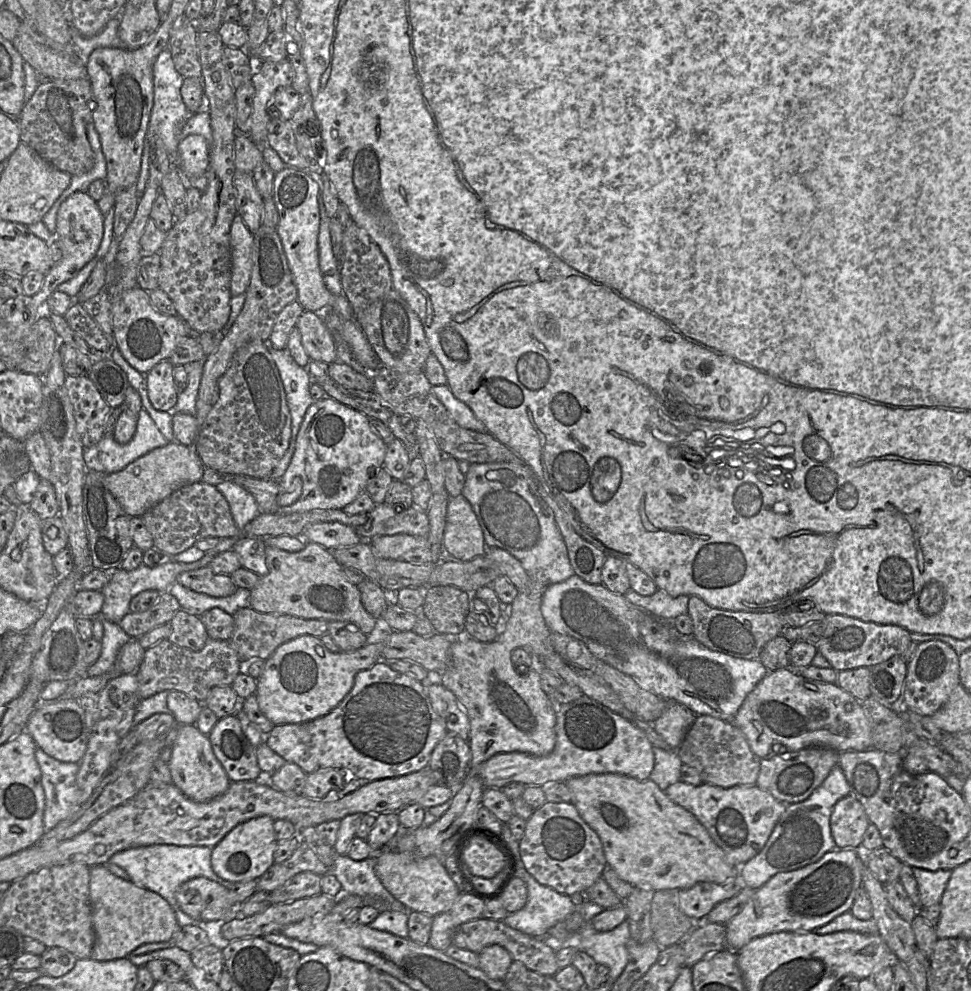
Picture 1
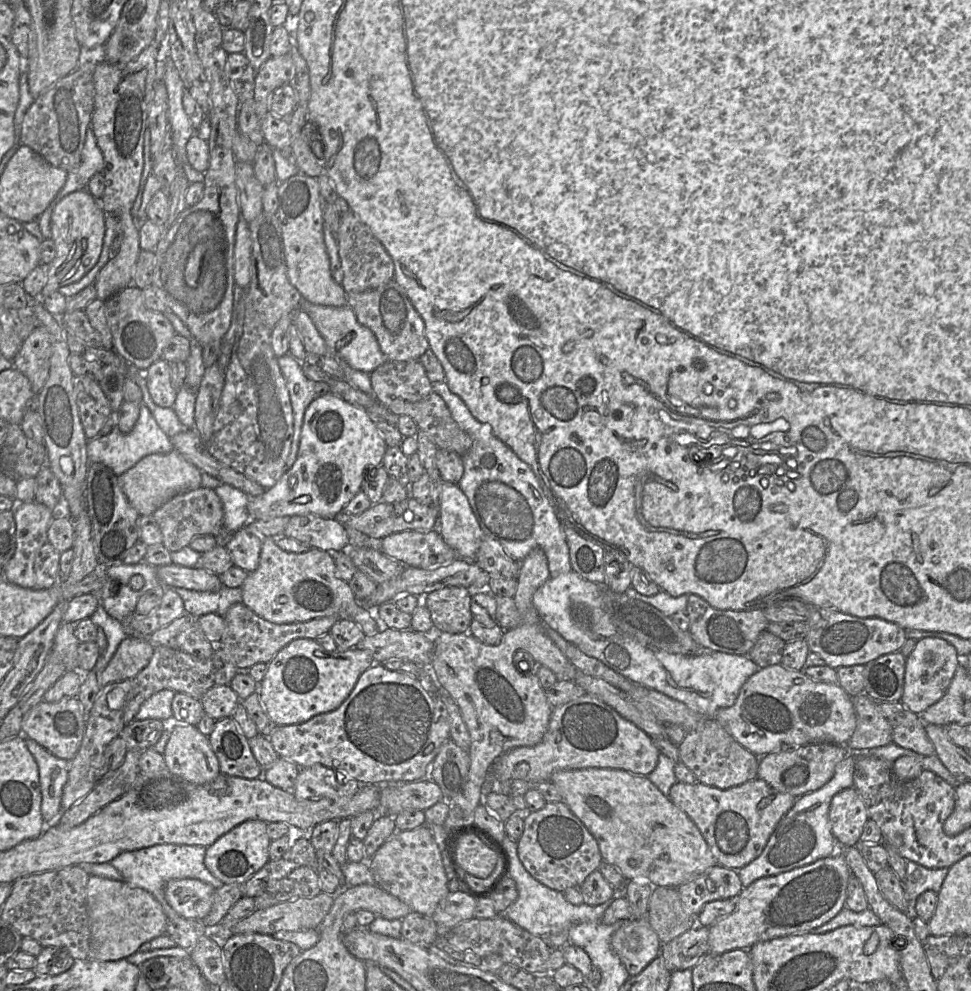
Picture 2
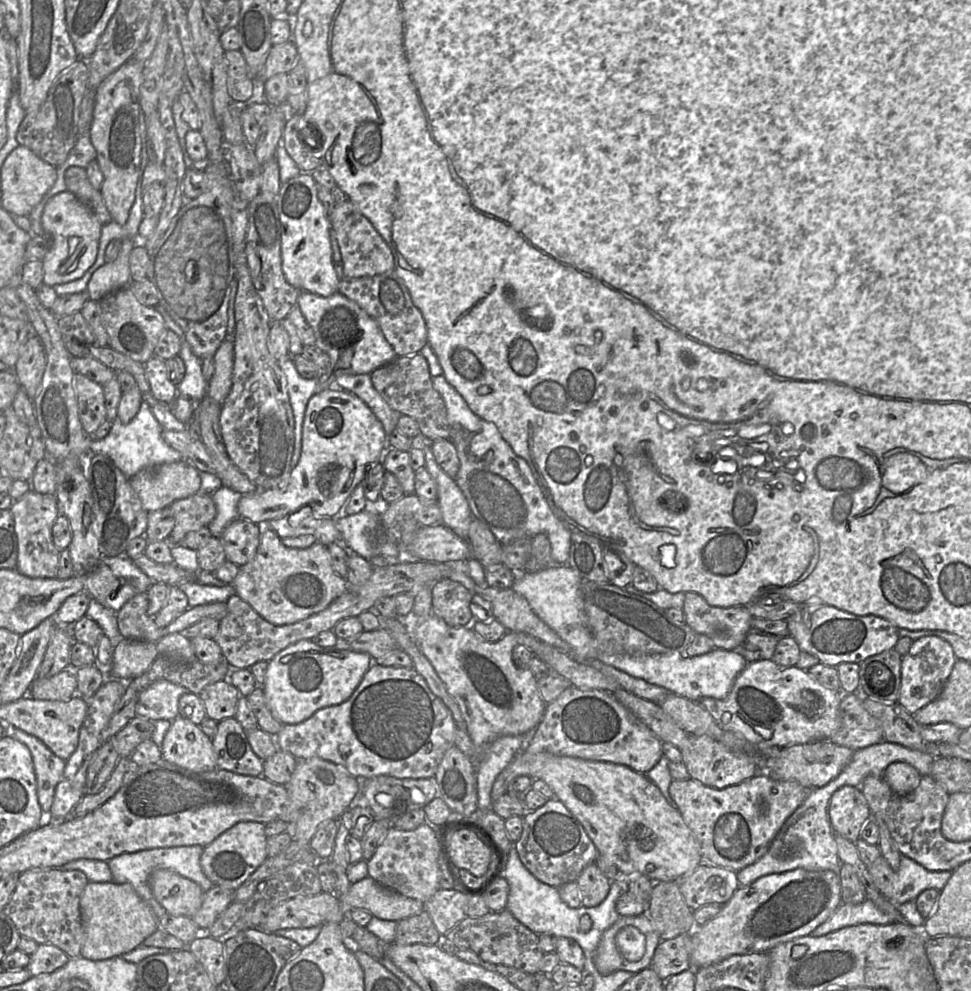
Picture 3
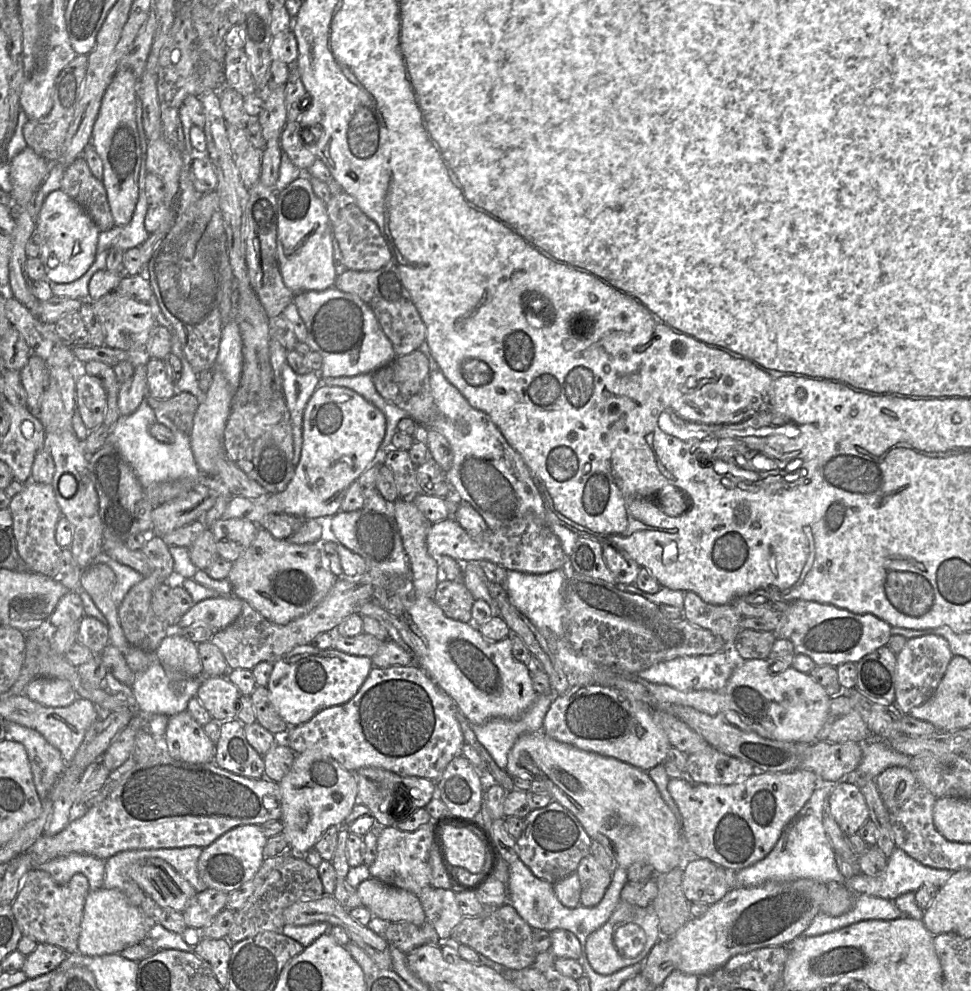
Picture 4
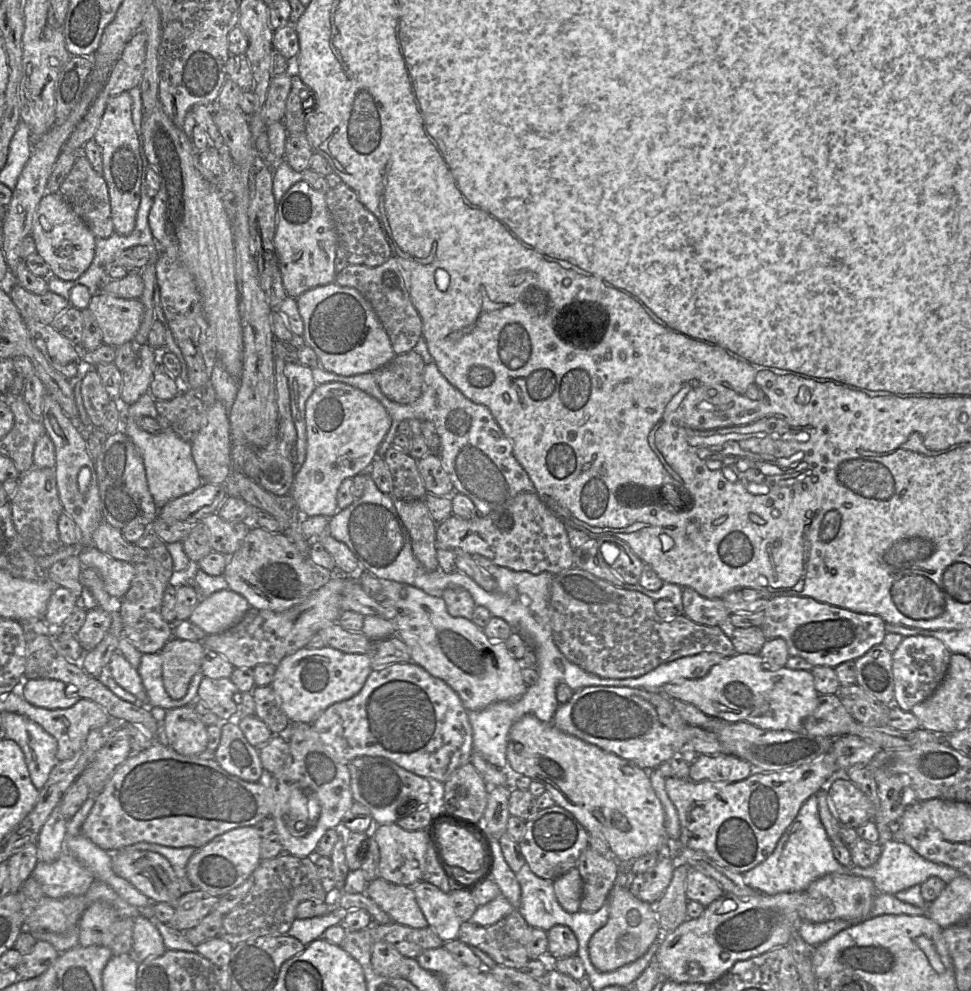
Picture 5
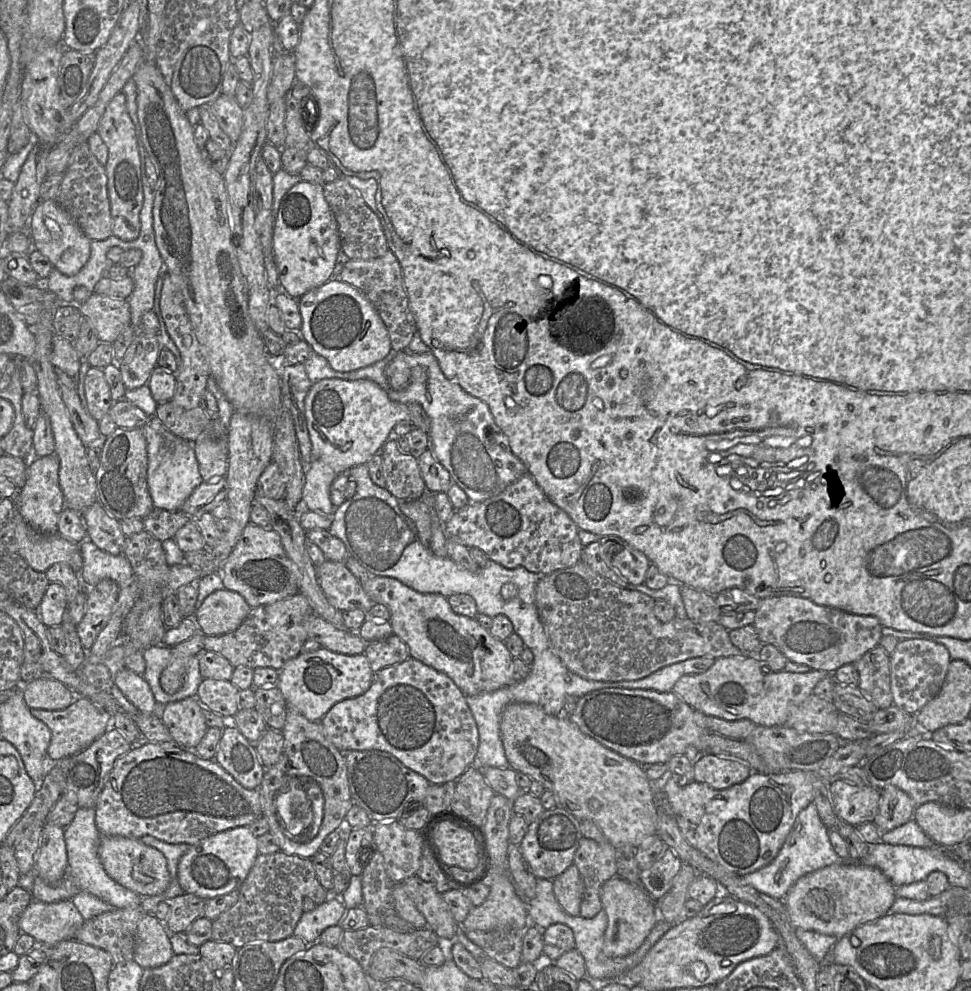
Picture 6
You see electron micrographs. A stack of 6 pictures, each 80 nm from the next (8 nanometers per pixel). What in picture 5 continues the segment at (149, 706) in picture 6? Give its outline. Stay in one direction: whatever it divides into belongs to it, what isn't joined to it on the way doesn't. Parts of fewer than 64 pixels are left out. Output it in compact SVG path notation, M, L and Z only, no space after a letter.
M116 651L108 663L114 681L124 690L133 694L140 704L147 703L147 694L136 668Z

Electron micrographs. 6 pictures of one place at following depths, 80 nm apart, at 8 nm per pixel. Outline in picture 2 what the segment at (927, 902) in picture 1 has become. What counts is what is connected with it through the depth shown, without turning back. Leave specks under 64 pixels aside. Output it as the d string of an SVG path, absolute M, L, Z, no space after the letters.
M906 861L906 878L902 882L902 887L912 909L917 897L923 892L940 891L948 870L949 868L929 869L915 862Z

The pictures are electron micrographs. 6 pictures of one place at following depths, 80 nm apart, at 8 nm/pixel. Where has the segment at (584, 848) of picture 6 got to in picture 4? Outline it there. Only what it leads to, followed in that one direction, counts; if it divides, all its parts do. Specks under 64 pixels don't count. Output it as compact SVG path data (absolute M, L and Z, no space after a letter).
M592 854L581 860L576 872L581 885L581 905L587 908L597 906L610 886L612 873Z

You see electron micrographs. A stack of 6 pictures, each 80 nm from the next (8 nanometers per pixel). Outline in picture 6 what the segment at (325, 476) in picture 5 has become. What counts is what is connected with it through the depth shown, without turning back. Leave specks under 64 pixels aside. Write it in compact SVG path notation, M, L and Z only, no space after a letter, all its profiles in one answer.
M339 378L314 383L305 397L304 407L312 443L312 461L304 475L302 509L329 515L334 513L330 488L335 478L348 474L353 467L367 464L376 454L381 454L385 443L394 437L396 424L410 419L409 408L391 400L386 391L371 380Z

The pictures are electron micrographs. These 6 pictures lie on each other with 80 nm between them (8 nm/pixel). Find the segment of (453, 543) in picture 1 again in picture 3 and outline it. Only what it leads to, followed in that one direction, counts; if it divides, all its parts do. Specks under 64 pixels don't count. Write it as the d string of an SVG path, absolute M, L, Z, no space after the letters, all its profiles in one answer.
M422 437L422 444L425 454L425 468L437 486L437 500L442 513L441 523L459 537L468 540L469 527L474 519L468 501L456 481L438 465L431 442Z

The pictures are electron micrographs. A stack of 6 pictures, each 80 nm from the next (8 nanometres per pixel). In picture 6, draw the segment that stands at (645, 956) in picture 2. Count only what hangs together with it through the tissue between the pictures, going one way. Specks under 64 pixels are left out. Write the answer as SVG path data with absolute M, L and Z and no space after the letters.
M615 876L600 890L602 908L608 918L602 954L606 958L624 957L637 950L660 920L655 901L639 886Z

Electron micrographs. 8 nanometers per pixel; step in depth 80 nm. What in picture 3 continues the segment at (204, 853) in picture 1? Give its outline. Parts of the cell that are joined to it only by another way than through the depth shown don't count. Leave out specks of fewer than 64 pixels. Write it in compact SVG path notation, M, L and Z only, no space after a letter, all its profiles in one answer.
M178 846L166 848L152 848L138 852L122 853L107 861L113 876L113 882L118 884L130 884L137 894L152 908L157 919L168 914L155 899L149 886L149 876L156 868L174 871L197 883L203 891L214 887L213 882L205 875L201 867L201 856L205 847L202 846Z

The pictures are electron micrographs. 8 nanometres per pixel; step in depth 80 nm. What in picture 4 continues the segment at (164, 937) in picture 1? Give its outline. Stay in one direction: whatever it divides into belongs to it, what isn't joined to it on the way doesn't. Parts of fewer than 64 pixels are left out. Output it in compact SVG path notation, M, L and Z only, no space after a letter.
M101 887L89 891L83 909L78 953L85 956L117 954L128 947L142 943L150 930L150 919L118 889Z

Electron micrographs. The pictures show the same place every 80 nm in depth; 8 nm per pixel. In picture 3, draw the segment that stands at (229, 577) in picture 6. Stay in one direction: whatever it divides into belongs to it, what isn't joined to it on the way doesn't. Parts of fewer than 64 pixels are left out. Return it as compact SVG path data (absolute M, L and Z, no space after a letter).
M263 528L255 557L239 567L239 572L231 584L243 601L265 620L278 626L293 624L323 611L349 588L346 578L334 572L327 546L316 542L306 549L289 548L281 540L273 530Z

